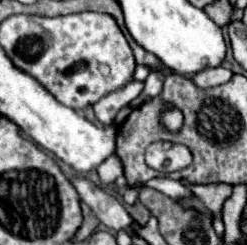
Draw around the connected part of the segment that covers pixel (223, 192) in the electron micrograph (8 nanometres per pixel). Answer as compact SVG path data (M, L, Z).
M185 183L185 185L195 193L195 197L203 201L203 205L213 217L221 217L223 203L231 197L231 187L225 187L221 183L217 183L217 187L193 187L191 183Z

